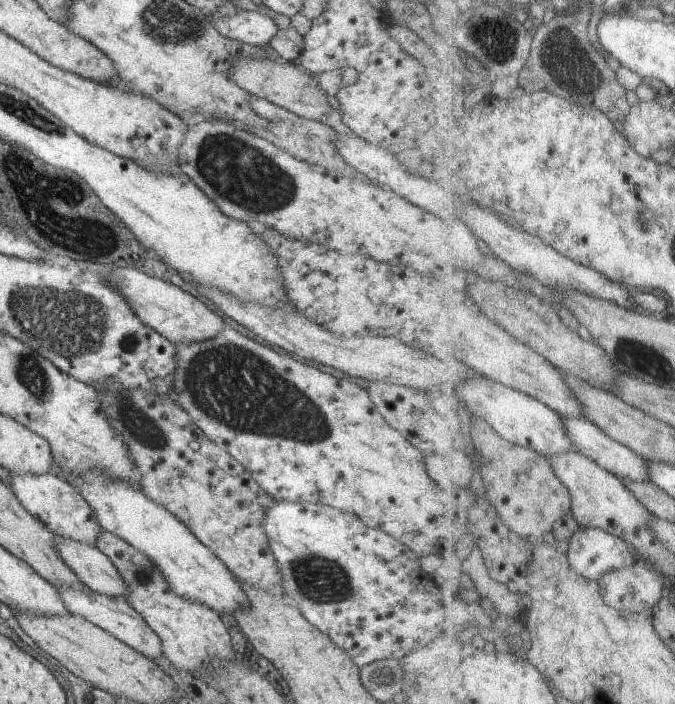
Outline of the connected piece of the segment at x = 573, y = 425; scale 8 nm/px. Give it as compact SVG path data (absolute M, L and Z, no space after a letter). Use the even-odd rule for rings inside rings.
M568 417L565 422L576 449L589 458L596 460L602 467L624 479L639 482L654 481L650 473L650 461L643 458L637 451L612 438L597 423L590 421L586 417L574 419Z

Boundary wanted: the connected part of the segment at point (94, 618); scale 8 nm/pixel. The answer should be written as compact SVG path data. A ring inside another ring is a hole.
M62 588L62 592L59 592L61 599L64 600L66 608L70 610L72 615L78 615L86 620L96 624L146 656L146 658L152 661L163 656L162 642L150 626L146 624L146 621L134 610L124 599L120 598L108 598L105 594L98 594L93 590L74 590L73 588Z

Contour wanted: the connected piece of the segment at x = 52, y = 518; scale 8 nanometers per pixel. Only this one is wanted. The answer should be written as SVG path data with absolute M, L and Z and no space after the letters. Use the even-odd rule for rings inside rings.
M52 472L48 474L20 474L12 476L10 486L26 510L40 522L43 522L50 532L60 537L68 538L96 547L96 540L102 534L103 528L94 514L90 504L74 486Z

